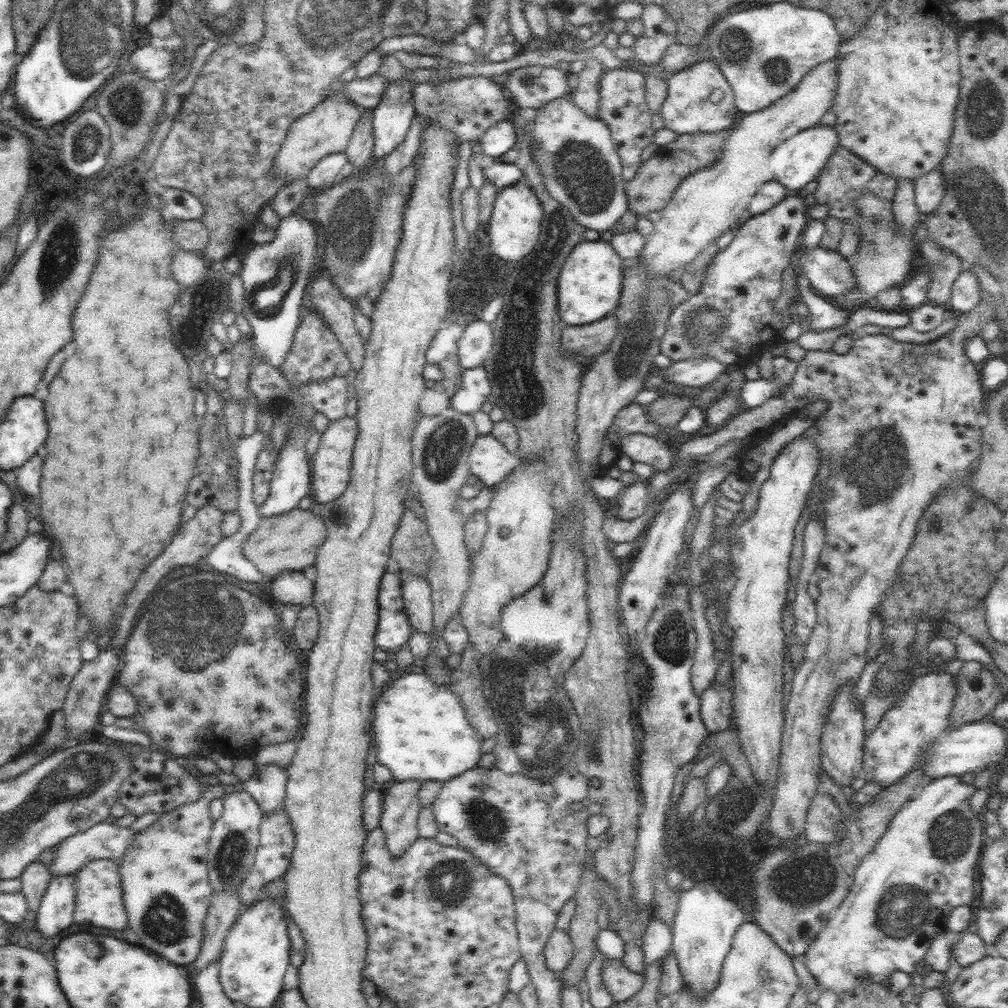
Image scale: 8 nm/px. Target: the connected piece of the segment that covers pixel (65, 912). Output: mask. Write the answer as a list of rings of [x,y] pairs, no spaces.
[[[52,876],[36,912],[36,930],[46,939],[52,938],[73,923],[76,906],[76,876]]]

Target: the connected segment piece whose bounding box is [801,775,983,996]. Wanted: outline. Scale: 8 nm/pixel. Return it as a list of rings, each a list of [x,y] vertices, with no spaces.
[[[948,775],[936,779],[931,779],[919,793],[917,793],[910,801],[907,801],[891,820],[891,824],[884,834],[884,837],[876,844],[874,851],[866,854],[864,859],[860,861],[859,868],[856,868],[854,883],[846,898],[840,903],[830,920],[826,922],[826,926],[820,930],[817,940],[811,945],[811,948],[802,956],[809,972],[816,978],[816,982],[822,984],[826,989],[834,991],[836,995],[844,991],[850,991],[860,985],[864,979],[870,979],[874,983],[888,982],[890,975],[895,970],[901,970],[910,973],[912,978],[913,972],[916,971],[917,964],[925,959],[926,952],[934,938],[940,931],[946,928],[948,917],[952,909],[960,905],[970,905],[974,896],[976,896],[976,888],[980,880],[980,870],[978,868],[981,853],[981,834],[983,832],[983,824],[980,817],[972,812],[970,808],[970,799],[972,794],[977,790],[974,784],[967,784],[960,779],[958,775]]]

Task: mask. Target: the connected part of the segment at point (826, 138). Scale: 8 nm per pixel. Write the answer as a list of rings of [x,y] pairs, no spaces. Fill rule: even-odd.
[[[820,124],[778,143],[774,151],[771,152],[769,162],[774,180],[784,184],[789,193],[802,190],[808,182],[818,178],[820,169],[830,160],[838,145],[840,145],[840,141],[835,128]]]

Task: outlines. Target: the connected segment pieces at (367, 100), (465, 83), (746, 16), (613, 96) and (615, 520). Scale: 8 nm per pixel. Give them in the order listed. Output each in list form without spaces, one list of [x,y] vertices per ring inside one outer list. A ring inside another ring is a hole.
[[[377,73],[366,78],[353,79],[346,85],[346,98],[358,107],[368,107],[374,110],[390,83],[392,81],[386,80]]]
[[[486,76],[458,77],[448,79],[442,85],[418,83],[412,86],[414,114],[424,122],[436,122],[441,128],[452,132],[461,142],[480,140],[494,124],[500,120],[511,119],[513,103],[506,99],[499,79]]]
[[[776,2],[762,8],[724,14],[708,27],[706,36],[710,38],[710,52],[714,50],[711,59],[717,63],[732,87],[735,105],[741,115],[762,110],[795,90],[798,82],[811,72],[812,68],[816,68],[822,62],[833,60],[842,41],[833,18],[826,12],[813,8],[796,8],[788,2]]]
[[[605,69],[600,80],[598,118],[608,125],[616,152],[621,158],[622,176],[626,183],[638,172],[643,162],[640,158],[642,150],[653,142],[656,132],[652,128],[652,112],[645,99],[645,75],[644,72],[633,69]]]
[[[648,510],[642,516],[635,519],[620,519],[614,513],[609,513],[603,522],[603,531],[610,540],[614,540],[617,544],[623,542],[631,542],[636,539],[644,530],[648,520],[654,518],[654,512]]]

